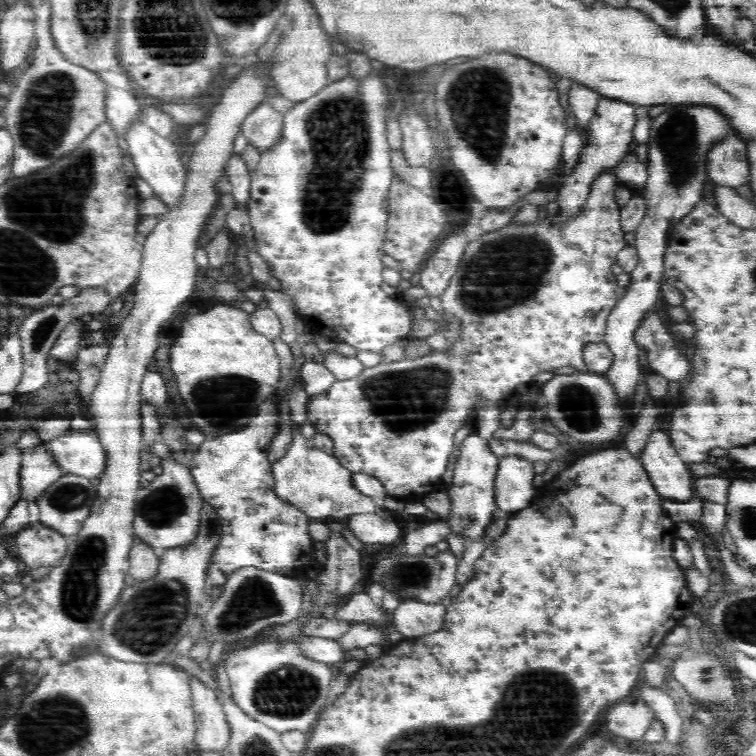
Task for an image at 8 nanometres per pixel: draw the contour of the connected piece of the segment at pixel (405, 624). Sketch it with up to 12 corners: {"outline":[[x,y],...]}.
{"outline":[[406,602],[390,616],[406,638],[438,630],[443,605]]}

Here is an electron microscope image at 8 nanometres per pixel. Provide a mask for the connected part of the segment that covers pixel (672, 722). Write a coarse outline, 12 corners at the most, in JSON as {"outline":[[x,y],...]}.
{"outline":[[644,682],[638,695],[662,723],[666,740],[679,745],[682,719],[673,698]]}

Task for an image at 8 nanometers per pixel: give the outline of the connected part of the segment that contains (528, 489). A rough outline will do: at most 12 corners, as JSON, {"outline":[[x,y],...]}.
{"outline":[[499,458],[495,478],[500,514],[532,498],[532,461]]}

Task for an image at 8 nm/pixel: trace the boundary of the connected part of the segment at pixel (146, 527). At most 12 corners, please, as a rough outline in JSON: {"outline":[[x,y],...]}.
{"outline":[[164,459],[137,491],[134,534],[154,548],[196,543],[202,498]]}

